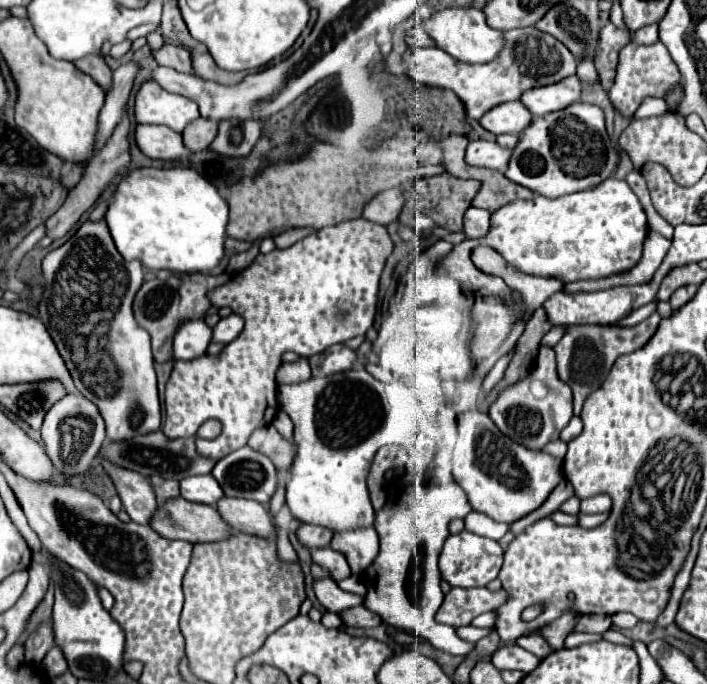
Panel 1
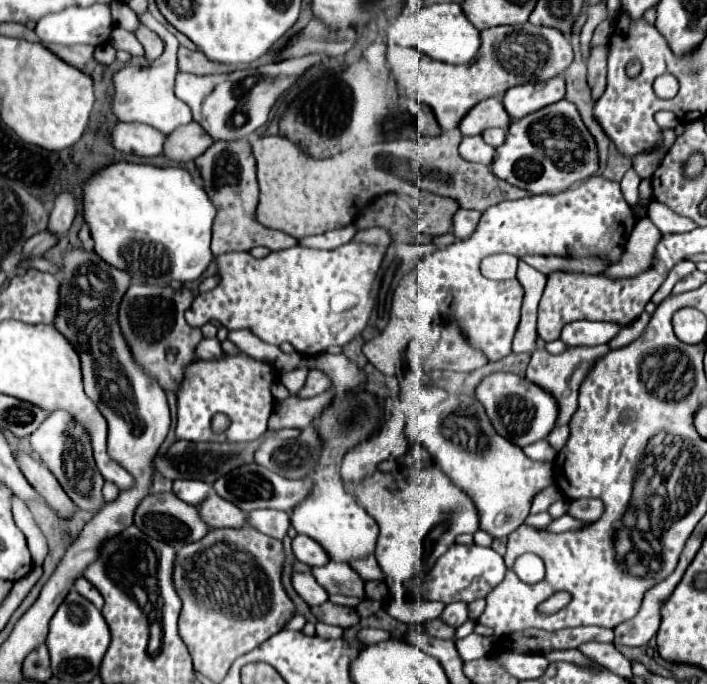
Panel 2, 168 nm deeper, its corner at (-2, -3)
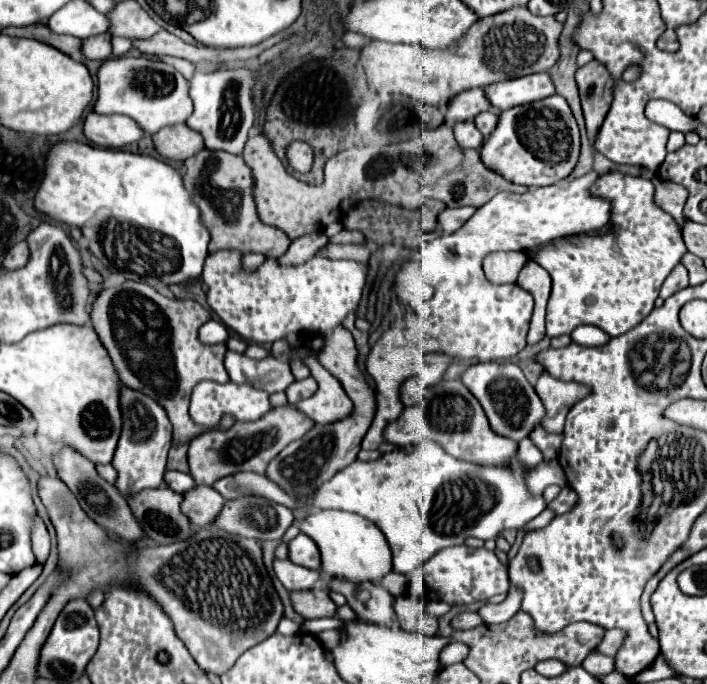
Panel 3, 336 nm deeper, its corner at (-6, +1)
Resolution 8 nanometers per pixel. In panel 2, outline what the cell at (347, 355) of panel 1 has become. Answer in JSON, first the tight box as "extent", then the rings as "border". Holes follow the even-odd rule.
{"extent":[298,370,330,398],"border":[[[310,370],[308,372],[308,378],[306,378],[306,384],[304,388],[298,392],[298,396],[304,396],[304,398],[312,398],[316,394],[322,394],[326,388],[330,386],[330,380],[326,374],[318,372],[318,370]]]}

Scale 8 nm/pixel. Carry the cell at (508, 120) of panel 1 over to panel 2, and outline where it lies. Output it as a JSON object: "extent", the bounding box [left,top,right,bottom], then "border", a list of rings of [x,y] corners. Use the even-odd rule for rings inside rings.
{"extent":[460,98,510,136],"border":[[[488,98],[476,104],[476,108],[468,112],[468,116],[464,116],[464,120],[460,122],[460,132],[464,136],[478,136],[486,128],[508,128],[508,124],[510,116],[504,110],[502,102],[498,98]]]}

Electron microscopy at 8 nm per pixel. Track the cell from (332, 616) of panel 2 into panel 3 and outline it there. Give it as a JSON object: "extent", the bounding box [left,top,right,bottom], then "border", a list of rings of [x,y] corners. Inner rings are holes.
{"extent":[292,588,338,618],"border":[[[326,588],[316,592],[292,592],[292,604],[294,610],[304,618],[332,618],[338,610]]]}

